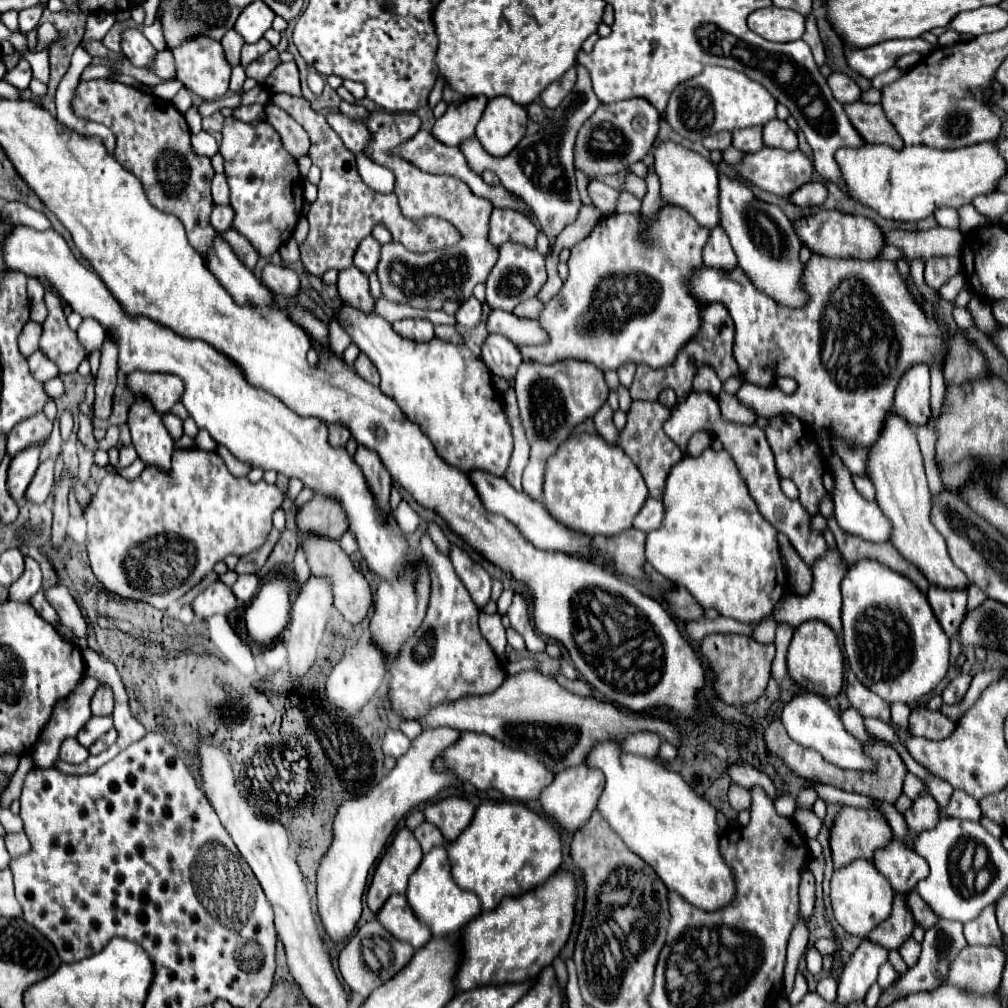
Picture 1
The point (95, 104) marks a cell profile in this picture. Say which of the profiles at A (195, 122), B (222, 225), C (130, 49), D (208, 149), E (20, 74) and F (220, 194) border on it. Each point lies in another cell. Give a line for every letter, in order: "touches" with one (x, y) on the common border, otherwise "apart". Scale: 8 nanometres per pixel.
A: touches (187, 124)
B: touches (211, 222)
C: apart
D: touches (194, 151)
E: apart
F: touches (210, 190)

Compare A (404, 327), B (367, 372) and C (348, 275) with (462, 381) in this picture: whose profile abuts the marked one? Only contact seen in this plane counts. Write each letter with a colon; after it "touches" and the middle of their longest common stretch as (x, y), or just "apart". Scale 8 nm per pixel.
A: touches (408, 337)
B: touches (375, 366)
C: touches (356, 307)

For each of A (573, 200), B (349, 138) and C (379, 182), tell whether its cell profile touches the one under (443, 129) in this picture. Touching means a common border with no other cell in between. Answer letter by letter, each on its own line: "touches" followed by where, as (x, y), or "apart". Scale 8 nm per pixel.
A: touches (465, 139)
B: apart
C: apart

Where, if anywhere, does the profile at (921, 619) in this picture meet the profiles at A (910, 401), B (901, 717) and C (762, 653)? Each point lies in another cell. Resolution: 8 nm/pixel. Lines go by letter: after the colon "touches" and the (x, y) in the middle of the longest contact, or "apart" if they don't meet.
A: apart
B: touches (902, 701)
C: apart

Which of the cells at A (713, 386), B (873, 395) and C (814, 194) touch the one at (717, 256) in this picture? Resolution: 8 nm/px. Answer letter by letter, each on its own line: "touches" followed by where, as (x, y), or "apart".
A: apart
B: touches (719, 268)
C: apart

